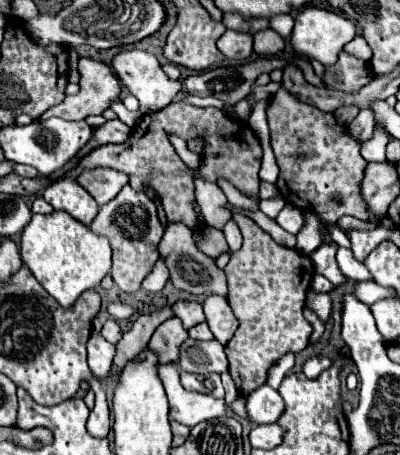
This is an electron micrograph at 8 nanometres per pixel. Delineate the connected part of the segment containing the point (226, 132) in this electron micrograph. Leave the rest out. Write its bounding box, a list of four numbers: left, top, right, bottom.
[71,103,261,227]

